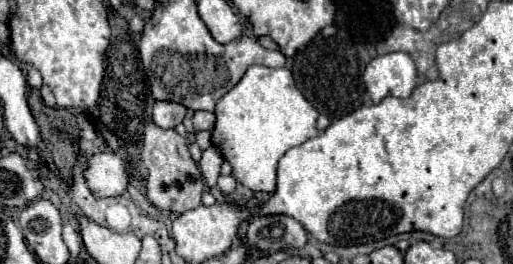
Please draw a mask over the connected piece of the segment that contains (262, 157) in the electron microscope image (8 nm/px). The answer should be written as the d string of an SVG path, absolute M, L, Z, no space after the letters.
M250 66L244 78L218 100L212 142L230 162L238 182L254 192L274 192L278 160L292 146L318 134L316 118L316 108L296 88L288 68Z

